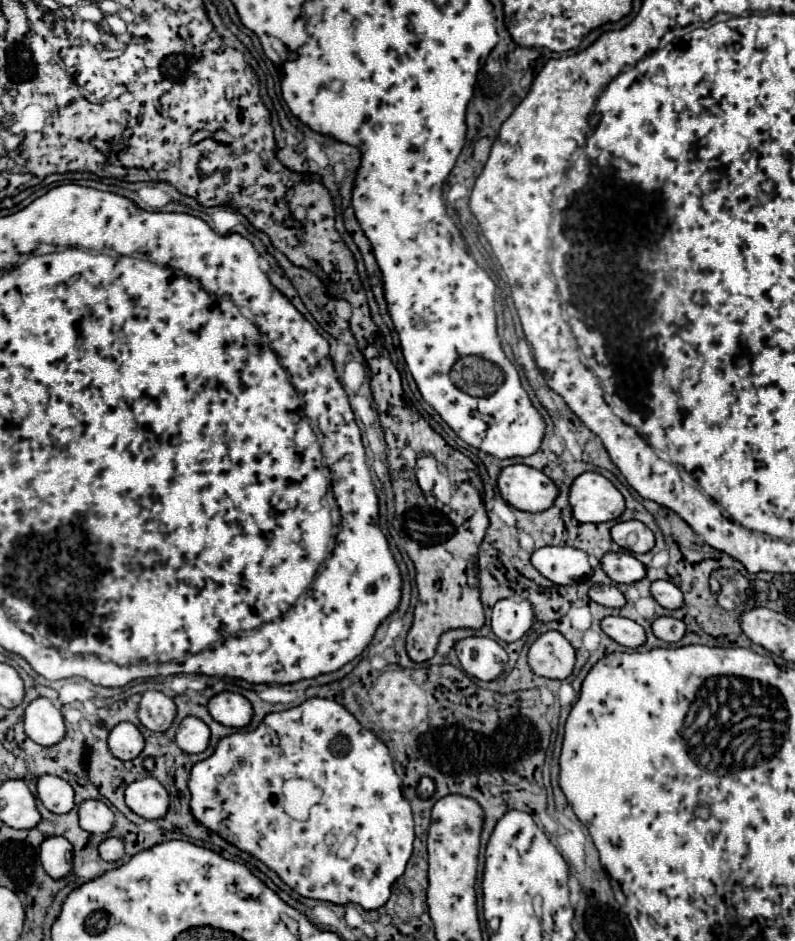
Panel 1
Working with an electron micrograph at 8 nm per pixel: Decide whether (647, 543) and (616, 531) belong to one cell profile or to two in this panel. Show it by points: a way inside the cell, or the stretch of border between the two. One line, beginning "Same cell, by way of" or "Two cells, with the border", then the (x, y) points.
Same cell, by way of (634, 526)

